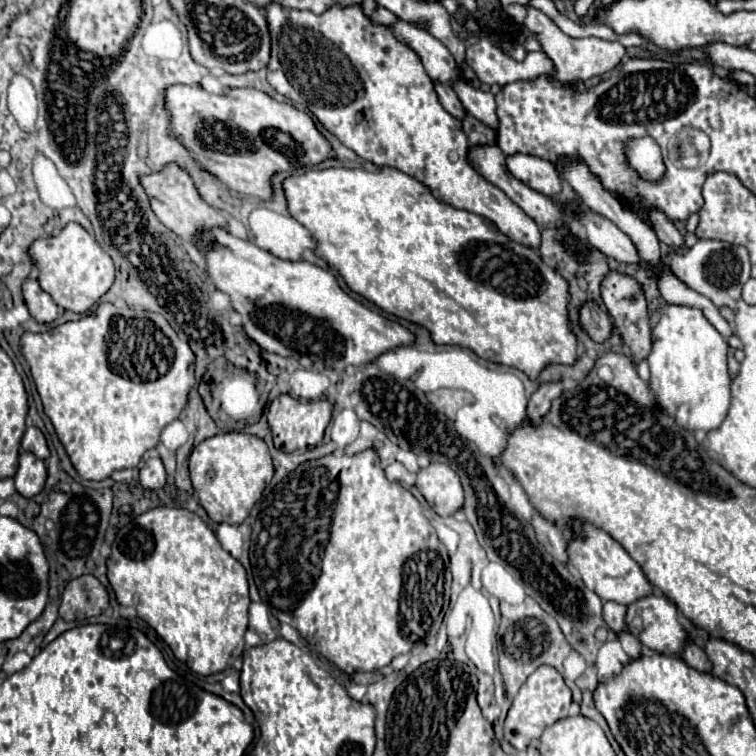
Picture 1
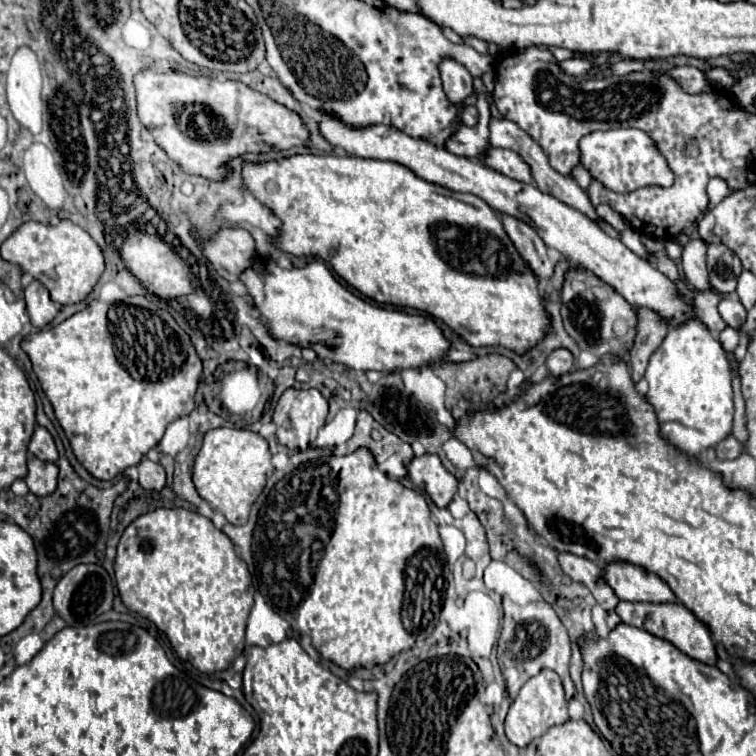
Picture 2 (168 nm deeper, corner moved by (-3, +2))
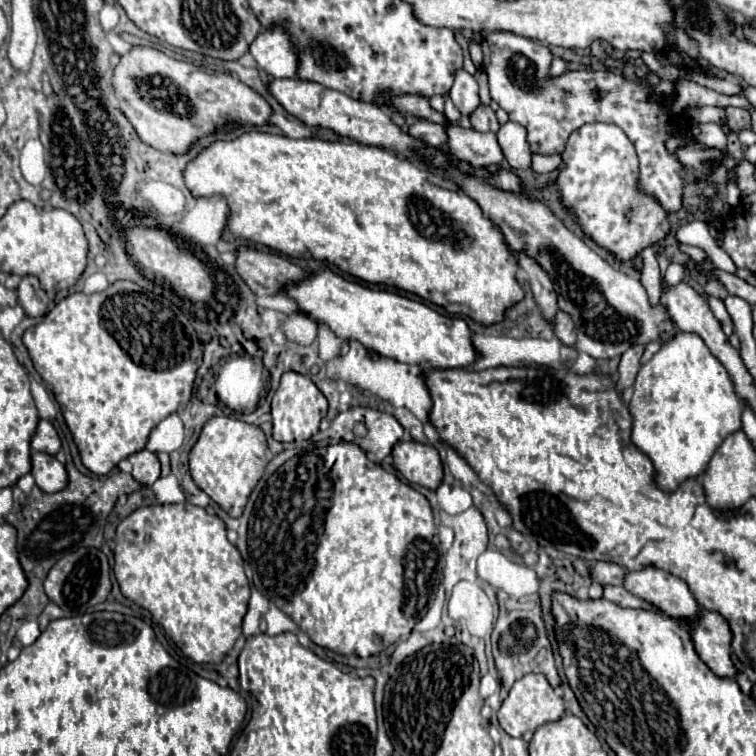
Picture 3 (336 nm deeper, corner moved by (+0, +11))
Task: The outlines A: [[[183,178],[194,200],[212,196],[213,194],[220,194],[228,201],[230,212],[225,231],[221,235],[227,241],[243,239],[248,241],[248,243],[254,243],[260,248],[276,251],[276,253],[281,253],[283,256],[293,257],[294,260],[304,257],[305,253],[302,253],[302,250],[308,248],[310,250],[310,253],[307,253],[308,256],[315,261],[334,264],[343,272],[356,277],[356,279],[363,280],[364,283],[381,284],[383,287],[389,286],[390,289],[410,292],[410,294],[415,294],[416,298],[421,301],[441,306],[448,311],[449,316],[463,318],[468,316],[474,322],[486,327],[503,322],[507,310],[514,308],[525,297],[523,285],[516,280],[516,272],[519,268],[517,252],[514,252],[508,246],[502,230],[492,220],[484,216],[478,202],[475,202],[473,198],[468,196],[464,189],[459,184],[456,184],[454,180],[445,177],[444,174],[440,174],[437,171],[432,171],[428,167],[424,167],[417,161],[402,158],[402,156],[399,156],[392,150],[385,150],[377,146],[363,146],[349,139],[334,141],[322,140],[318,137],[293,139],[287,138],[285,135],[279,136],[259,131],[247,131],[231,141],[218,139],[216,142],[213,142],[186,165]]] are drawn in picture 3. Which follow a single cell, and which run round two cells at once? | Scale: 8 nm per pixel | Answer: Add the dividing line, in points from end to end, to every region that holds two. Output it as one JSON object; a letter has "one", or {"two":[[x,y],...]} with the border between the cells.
{"A":"one"}

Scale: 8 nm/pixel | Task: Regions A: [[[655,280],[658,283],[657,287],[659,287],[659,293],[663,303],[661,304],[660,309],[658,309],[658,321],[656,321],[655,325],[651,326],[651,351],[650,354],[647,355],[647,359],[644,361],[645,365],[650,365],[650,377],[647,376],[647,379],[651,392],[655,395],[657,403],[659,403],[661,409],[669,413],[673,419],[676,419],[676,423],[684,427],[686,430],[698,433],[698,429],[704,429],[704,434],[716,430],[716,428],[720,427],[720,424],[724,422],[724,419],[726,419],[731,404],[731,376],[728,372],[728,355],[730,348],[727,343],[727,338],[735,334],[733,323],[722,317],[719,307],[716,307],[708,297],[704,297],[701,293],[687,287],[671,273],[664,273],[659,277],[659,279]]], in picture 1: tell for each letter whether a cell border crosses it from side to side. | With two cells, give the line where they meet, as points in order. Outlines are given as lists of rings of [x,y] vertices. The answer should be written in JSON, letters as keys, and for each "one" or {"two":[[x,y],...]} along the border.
{"A":{"two":[[663,303],[672,302],[696,307],[726,338]]}}

